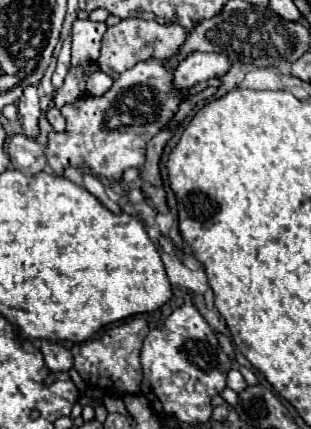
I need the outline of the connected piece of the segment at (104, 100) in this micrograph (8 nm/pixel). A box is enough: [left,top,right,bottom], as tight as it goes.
[46,60,184,180]

